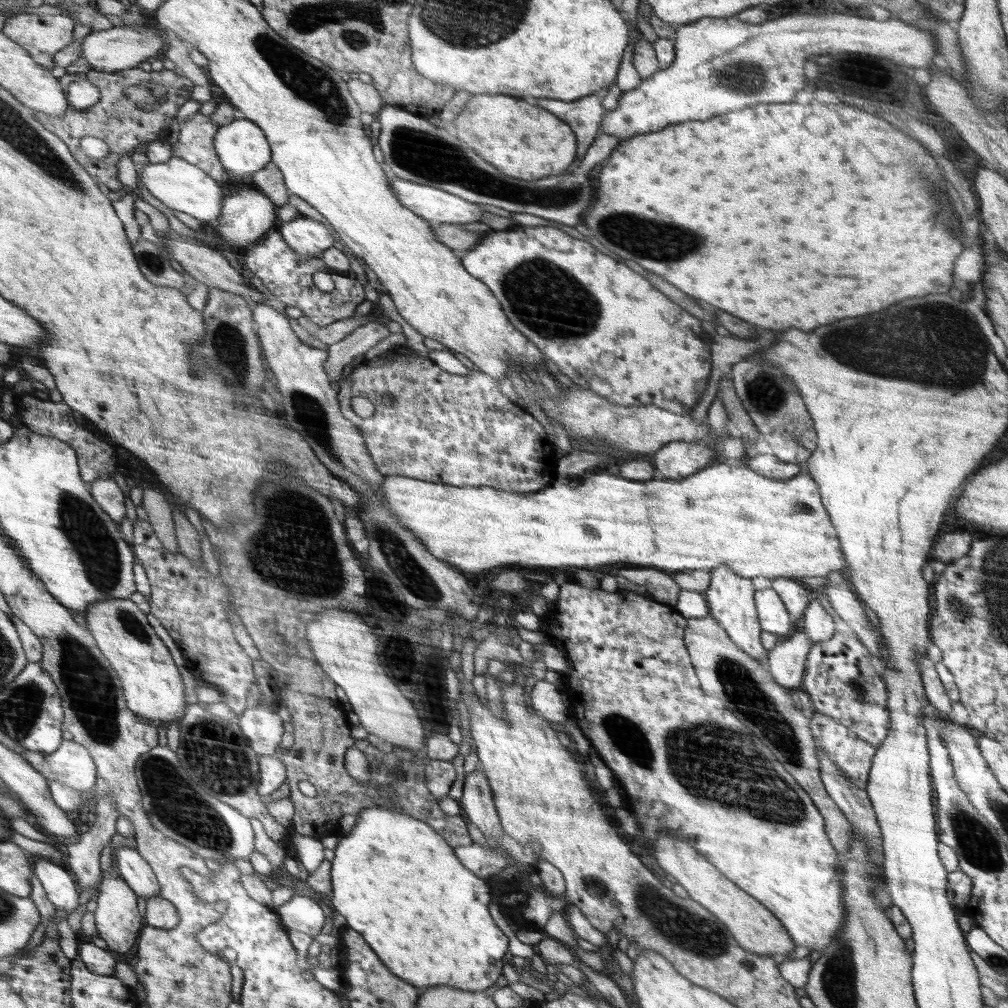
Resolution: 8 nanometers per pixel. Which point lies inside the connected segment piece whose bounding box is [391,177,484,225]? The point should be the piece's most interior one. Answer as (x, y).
(438, 206)

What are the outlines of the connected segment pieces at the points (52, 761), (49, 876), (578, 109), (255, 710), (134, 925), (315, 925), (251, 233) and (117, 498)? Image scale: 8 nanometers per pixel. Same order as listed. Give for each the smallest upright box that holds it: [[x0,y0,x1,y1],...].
[[23,740,99,792],[35,859,82,914],[538,95,606,171],[238,702,285,756],[96,869,146,954],[276,895,326,937],[218,184,277,251],[90,477,128,522]]

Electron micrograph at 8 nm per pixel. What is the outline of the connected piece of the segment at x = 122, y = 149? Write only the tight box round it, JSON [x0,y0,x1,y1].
[35,66,195,193]

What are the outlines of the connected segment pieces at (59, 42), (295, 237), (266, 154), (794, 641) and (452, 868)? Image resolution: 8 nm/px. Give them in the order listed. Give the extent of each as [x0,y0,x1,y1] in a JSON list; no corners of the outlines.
[[3,12,77,69],[278,215,336,258],[216,115,272,178],[766,630,810,691],[328,807,508,990]]

